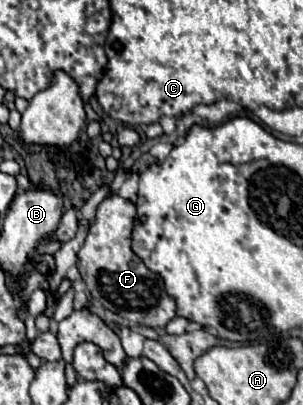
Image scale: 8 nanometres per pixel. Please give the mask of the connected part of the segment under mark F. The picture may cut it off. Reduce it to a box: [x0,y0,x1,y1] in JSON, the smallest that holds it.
[78,195,176,329]

